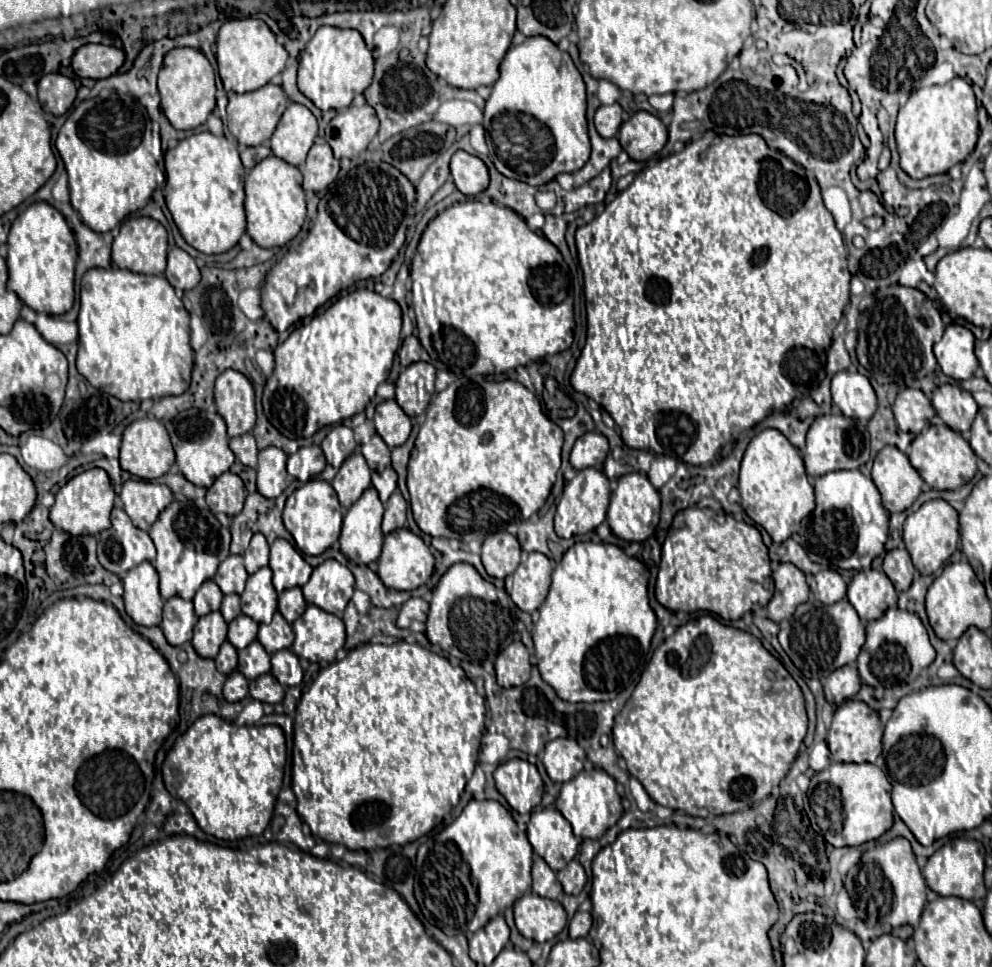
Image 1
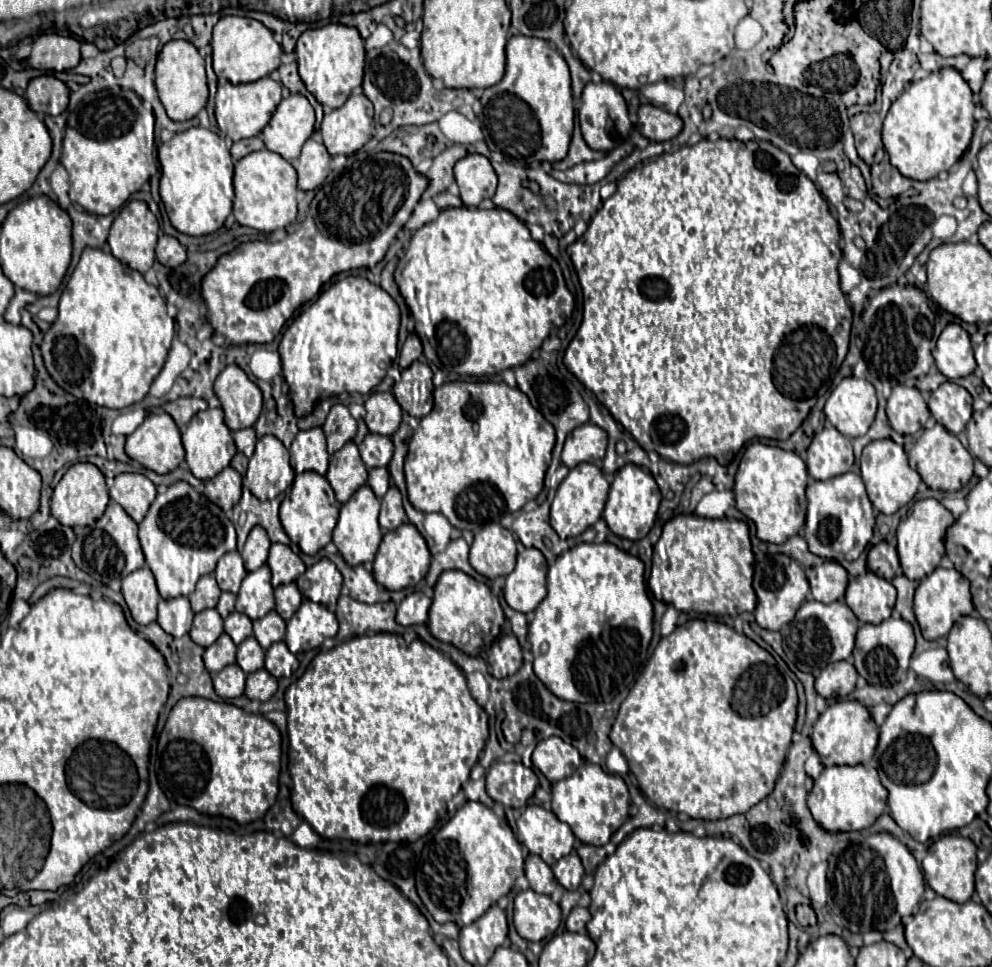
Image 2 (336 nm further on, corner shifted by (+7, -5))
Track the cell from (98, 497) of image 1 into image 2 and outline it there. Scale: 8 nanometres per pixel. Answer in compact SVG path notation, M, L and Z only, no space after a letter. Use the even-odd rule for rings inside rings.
M77 463L77 465L69 467L69 471L59 481L59 485L53 489L51 515L55 515L55 519L63 525L85 527L85 525L95 523L95 519L99 519L103 515L107 503L109 503L109 493L107 493L103 473L91 463Z

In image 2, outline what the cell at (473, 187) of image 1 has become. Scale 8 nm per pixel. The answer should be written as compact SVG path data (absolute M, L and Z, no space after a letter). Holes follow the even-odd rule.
M467 155L455 165L455 179L461 191L461 201L467 207L477 207L483 199L493 197L497 189L497 173L487 157Z

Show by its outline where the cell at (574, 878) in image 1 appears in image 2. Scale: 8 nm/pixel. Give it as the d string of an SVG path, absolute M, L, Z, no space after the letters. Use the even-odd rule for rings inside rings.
M571 851L567 857L563 857L561 861L557 861L557 865L553 867L557 881L569 889L575 891L581 885L581 877L583 877L583 865L581 859L575 851Z

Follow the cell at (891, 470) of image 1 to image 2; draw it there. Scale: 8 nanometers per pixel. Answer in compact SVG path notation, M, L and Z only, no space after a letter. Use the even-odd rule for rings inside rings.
M879 439L875 443L869 443L863 449L861 455L861 479L865 481L867 495L873 503L873 507L885 515L893 515L897 509L907 505L921 483L921 477L915 469L909 467L907 455L901 445L897 445L893 439Z

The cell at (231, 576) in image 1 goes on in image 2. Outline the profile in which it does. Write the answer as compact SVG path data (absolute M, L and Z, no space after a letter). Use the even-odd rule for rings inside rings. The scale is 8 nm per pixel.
M231 551L231 553L223 555L219 559L219 563L217 563L217 569L215 569L219 589L229 591L229 593L239 591L239 585L245 579L245 575L247 575L247 571L245 571L243 559L241 559L241 555L237 551Z

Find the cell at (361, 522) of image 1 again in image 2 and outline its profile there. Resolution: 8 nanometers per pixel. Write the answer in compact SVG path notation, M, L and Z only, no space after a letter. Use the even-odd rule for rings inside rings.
M363 485L359 491L355 491L355 495L341 507L339 513L339 521L337 527L333 531L333 543L337 545L339 553L343 555L343 559L349 565L361 565L367 561L375 559L377 547L381 543L381 527L379 527L379 509L381 509L381 501L375 497L375 493L371 491L369 485Z

